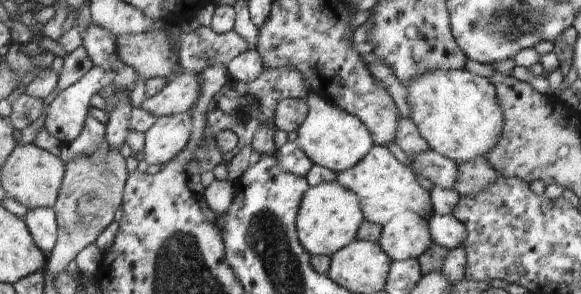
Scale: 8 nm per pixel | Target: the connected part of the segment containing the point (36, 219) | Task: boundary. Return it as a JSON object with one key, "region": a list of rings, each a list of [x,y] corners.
{"region":[[[40,207],[27,213],[24,219],[39,247],[50,254],[59,241],[59,220],[55,208]]]}

